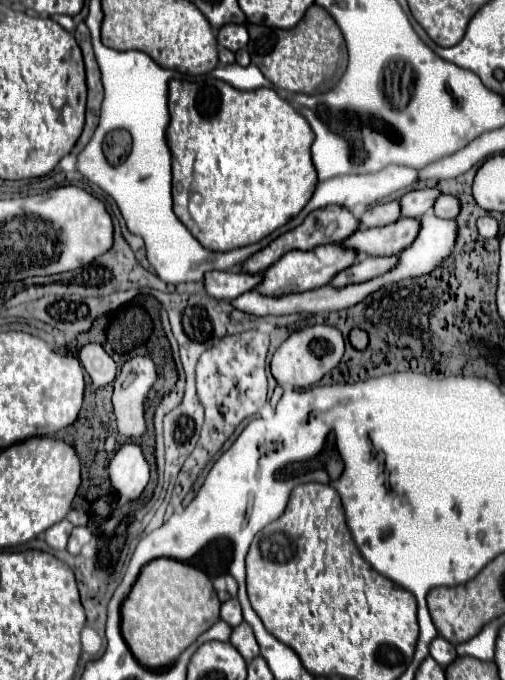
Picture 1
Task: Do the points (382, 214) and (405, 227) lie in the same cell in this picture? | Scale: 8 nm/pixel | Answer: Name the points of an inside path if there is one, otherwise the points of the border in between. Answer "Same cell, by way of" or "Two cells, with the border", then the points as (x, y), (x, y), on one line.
Two cells, with the border (361, 229), (388, 226), (388, 224), (393, 224), (394, 222), (400, 220), (400, 218), (402, 217)

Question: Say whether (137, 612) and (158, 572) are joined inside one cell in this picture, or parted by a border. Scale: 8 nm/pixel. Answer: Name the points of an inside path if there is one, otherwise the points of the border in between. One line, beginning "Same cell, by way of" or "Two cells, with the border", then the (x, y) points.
Same cell, by way of (150, 594)

